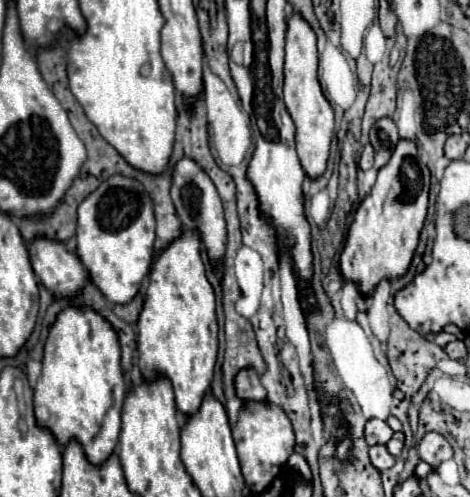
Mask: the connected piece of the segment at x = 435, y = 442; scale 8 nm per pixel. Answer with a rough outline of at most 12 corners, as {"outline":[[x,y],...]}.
{"outline":[[429,432],[417,446],[419,458],[439,466],[453,448],[439,432]]}

